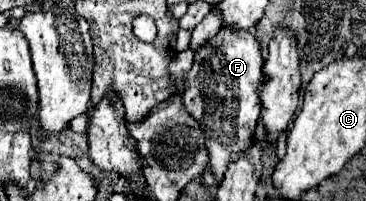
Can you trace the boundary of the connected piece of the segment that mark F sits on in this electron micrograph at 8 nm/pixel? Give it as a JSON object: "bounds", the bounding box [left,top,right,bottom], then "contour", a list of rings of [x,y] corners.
{"bounds":[184,28,264,182],"contour":[[[220,28],[204,46],[196,50],[194,64],[184,80],[184,106],[204,130],[210,168],[220,182],[226,166],[250,148],[256,122],[260,118],[260,86],[264,84],[264,56],[260,40],[238,28]]]}

